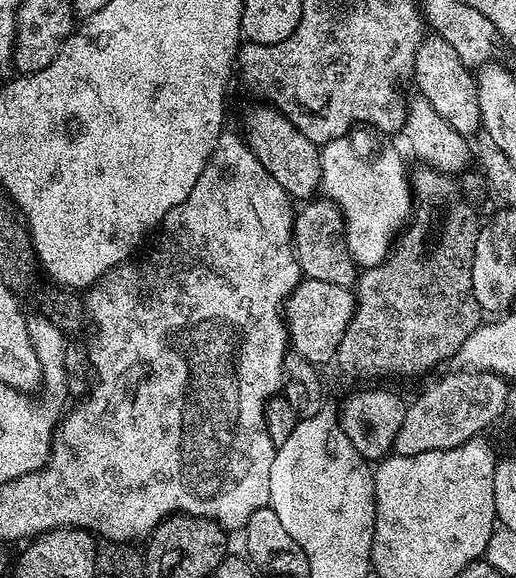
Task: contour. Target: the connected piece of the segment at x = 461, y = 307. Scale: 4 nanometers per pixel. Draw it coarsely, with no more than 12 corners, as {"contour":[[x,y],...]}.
{"contour":[[410,173],[413,215],[358,273],[335,355],[349,375],[419,376],[485,316],[476,205]]}

